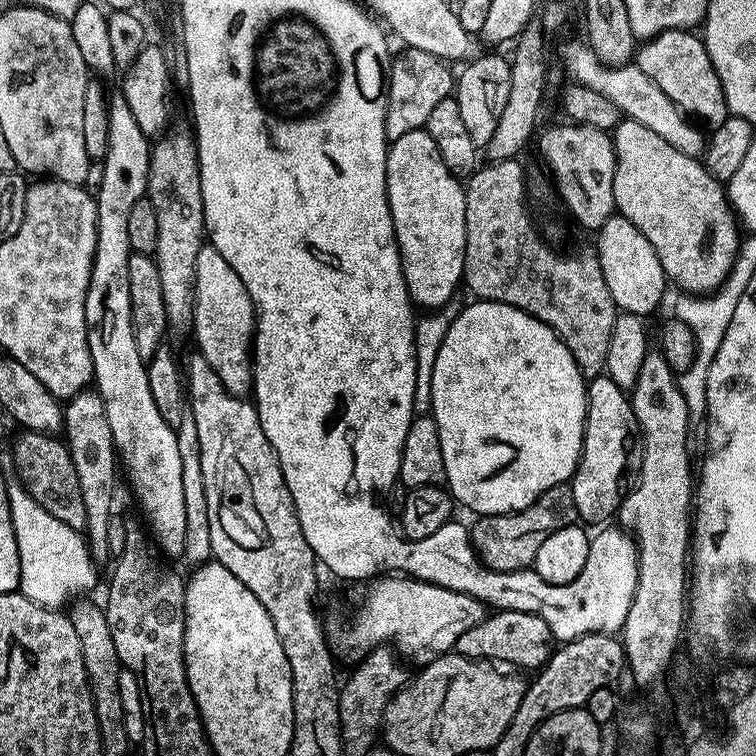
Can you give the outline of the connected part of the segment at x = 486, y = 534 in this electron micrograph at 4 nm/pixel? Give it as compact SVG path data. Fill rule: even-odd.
M559 484L546 490L526 510L507 512L501 516L480 516L473 526L470 539L480 561L494 570L522 570L535 565L538 546L554 534L554 530L577 523L574 494L568 484Z

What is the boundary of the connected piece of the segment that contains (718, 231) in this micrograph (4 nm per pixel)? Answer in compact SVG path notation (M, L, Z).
M627 118L621 119L620 123L616 125L614 131L611 133L611 138L612 145L616 151L616 169L614 170L614 202L616 203L616 212L619 215L625 216L643 234L646 242L650 242L650 246L654 246L654 254L658 254L658 258L662 262L662 270L665 277L671 283L673 280L677 284L675 286L677 289L689 294L707 294L716 291L732 269L732 263L736 257L736 252L740 248L742 239L742 232L738 227L736 213L732 211L732 206L728 203L725 185L721 181L714 179L697 157L682 154L682 150L674 150L674 146L670 146L670 142L665 142L664 139L658 138L658 134L654 134L654 130L646 130L646 126L642 126L642 122L634 122Z

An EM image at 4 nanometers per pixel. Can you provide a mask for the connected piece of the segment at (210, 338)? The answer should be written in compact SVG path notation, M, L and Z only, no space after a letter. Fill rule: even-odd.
M210 242L198 250L198 263L194 265L194 318L192 332L196 336L195 347L204 355L206 362L214 366L214 374L222 378L222 386L236 396L251 393L254 388L254 333L256 330L256 308L250 294L230 270L230 262L218 254Z

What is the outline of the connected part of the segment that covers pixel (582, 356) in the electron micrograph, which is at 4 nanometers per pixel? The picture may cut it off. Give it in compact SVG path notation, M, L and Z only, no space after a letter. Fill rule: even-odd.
M519 159L488 162L485 163L485 168L484 165L477 167L466 180L464 190L466 216L472 216L472 212L476 212L480 204L488 204L488 208L504 208L504 204L508 204L508 208L512 208L512 200L525 200L526 216L531 222L529 226L517 232L514 246L512 242L506 242L506 258L496 258L496 262L492 264L492 282L488 286L492 294L483 294L480 299L514 306L546 322L566 342L567 349L574 356L576 365L580 367L580 373L585 381L590 381L605 371L604 363L609 356L610 337L618 309L610 296L606 280L600 273L600 260L591 245L570 244L566 249L562 248L559 251L554 249L554 245L558 242L558 234L566 230L567 219L563 207L549 187L547 189L534 184L528 192L524 190L524 168L520 163Z

